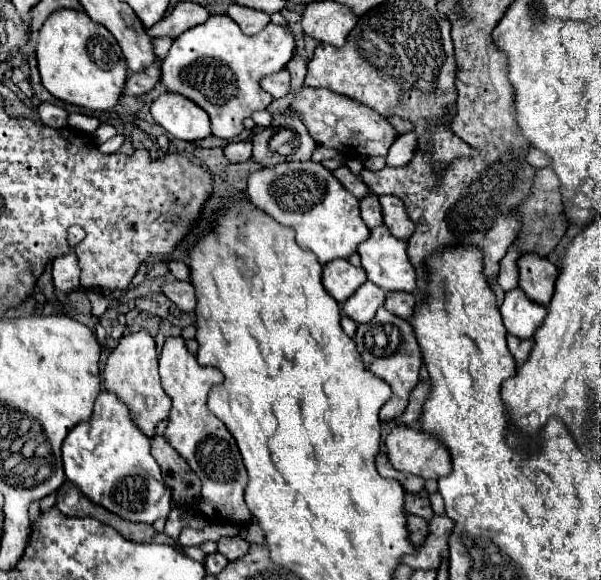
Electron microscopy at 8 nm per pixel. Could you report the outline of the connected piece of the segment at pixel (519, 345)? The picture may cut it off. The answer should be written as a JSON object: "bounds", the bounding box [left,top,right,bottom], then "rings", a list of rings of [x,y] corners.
{"bounds":[508,335,534,367],"rings":[[[508,335],[508,351],[516,359],[516,365],[518,367],[528,359],[528,355],[532,351],[532,345],[534,345],[532,339],[516,339],[516,337]]]}

